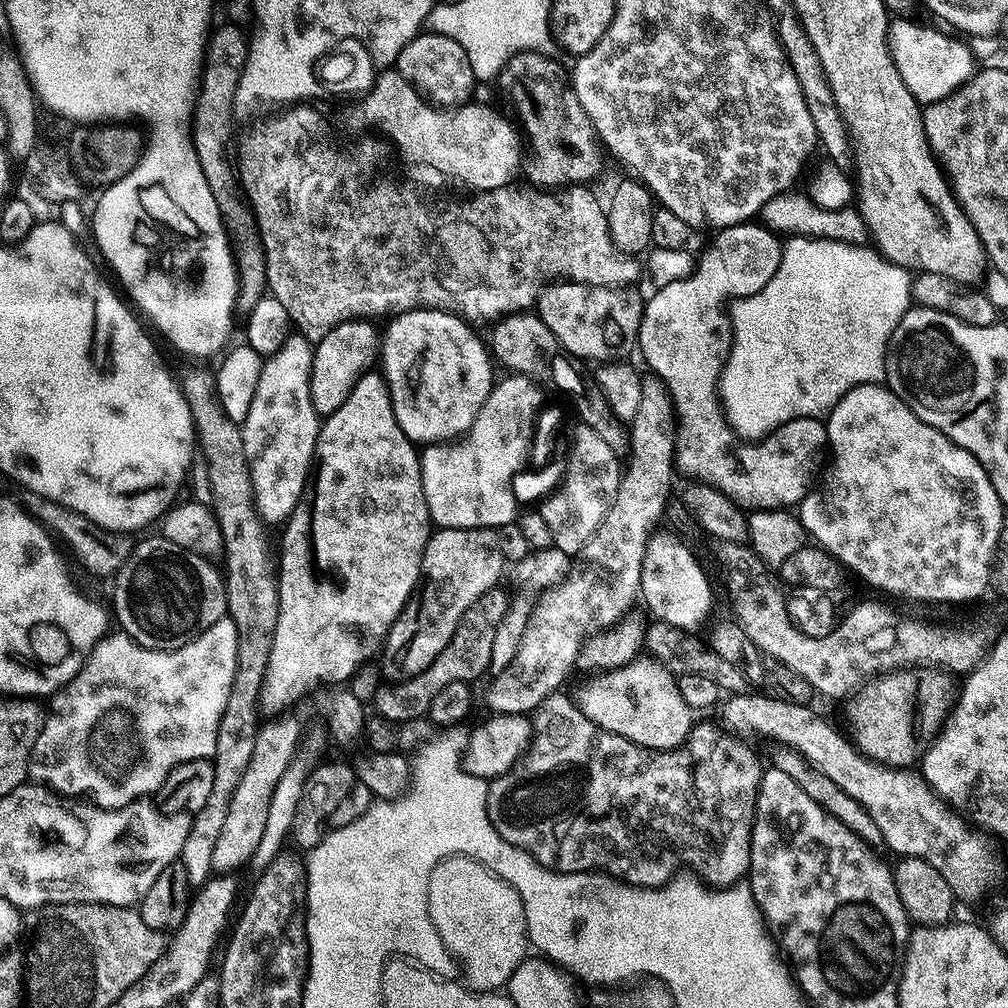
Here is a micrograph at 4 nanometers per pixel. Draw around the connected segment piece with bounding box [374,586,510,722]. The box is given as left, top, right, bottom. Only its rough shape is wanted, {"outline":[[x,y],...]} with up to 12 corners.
{"outline":[[491,588],[426,670],[385,683],[374,707],[421,719],[449,682],[489,671],[509,593]]}

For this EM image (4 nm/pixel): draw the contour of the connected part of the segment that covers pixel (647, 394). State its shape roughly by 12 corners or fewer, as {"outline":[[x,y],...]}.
{"outline":[[642,380],[618,494],[540,595],[493,713],[561,691],[597,620],[637,599],[678,448],[672,396]]}

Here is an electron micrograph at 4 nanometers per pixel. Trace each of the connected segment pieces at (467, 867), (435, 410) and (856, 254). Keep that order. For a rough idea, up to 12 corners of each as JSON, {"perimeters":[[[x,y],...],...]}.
{"perimeters":[[[455,849],[425,887],[463,979],[503,989],[528,952],[512,884]],[[395,313],[378,360],[417,446],[463,437],[494,387],[469,321]],[[788,236],[730,304],[724,417],[759,442],[884,380],[913,303],[869,247]]]}

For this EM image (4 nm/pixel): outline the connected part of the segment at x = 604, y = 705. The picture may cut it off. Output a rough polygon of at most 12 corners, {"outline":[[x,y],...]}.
{"outline":[[648,654],[574,692],[602,730],[671,752],[694,727],[669,665]]}

